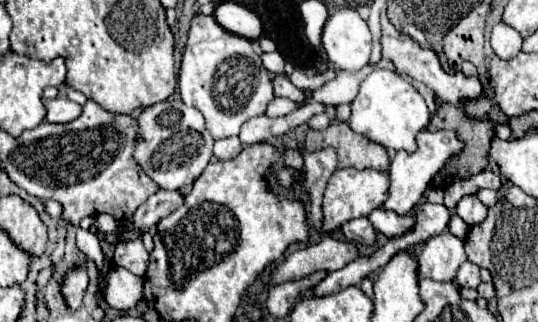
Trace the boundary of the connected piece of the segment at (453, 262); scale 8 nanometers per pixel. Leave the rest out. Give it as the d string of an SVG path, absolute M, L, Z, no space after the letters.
M443 231L425 243L421 255L417 257L417 277L443 283L453 281L461 265L461 257L465 257L463 241L449 231Z

